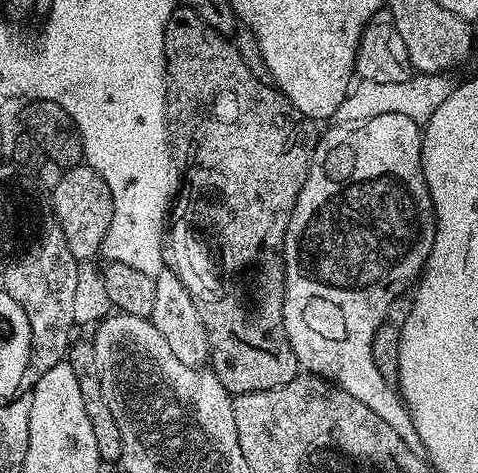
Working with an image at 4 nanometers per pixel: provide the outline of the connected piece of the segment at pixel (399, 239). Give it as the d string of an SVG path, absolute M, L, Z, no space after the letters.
M376 115L376 119L368 119L358 125L335 124L333 128L327 133L323 132L314 146L310 170L304 179L304 187L296 199L296 207L292 211L286 228L284 327L299 366L307 374L320 377L332 385L338 385L344 391L348 391L348 395L360 399L360 403L364 403L364 407L376 411L376 415L380 415L380 419L384 419L384 423L388 423L388 427L392 427L392 431L396 431L396 435L400 435L400 439L404 439L404 443L408 443L408 451L421 454L423 448L420 443L420 435L416 435L416 425L412 423L412 415L408 411L408 407L403 403L397 388L388 384L384 375L380 375L380 371L376 371L376 359L372 359L372 335L376 335L376 331L389 318L392 301L401 293L407 292L421 278L422 268L426 265L428 255L432 251L434 204L432 195L428 191L428 183L424 179L422 129L419 122L408 119L408 115Z

